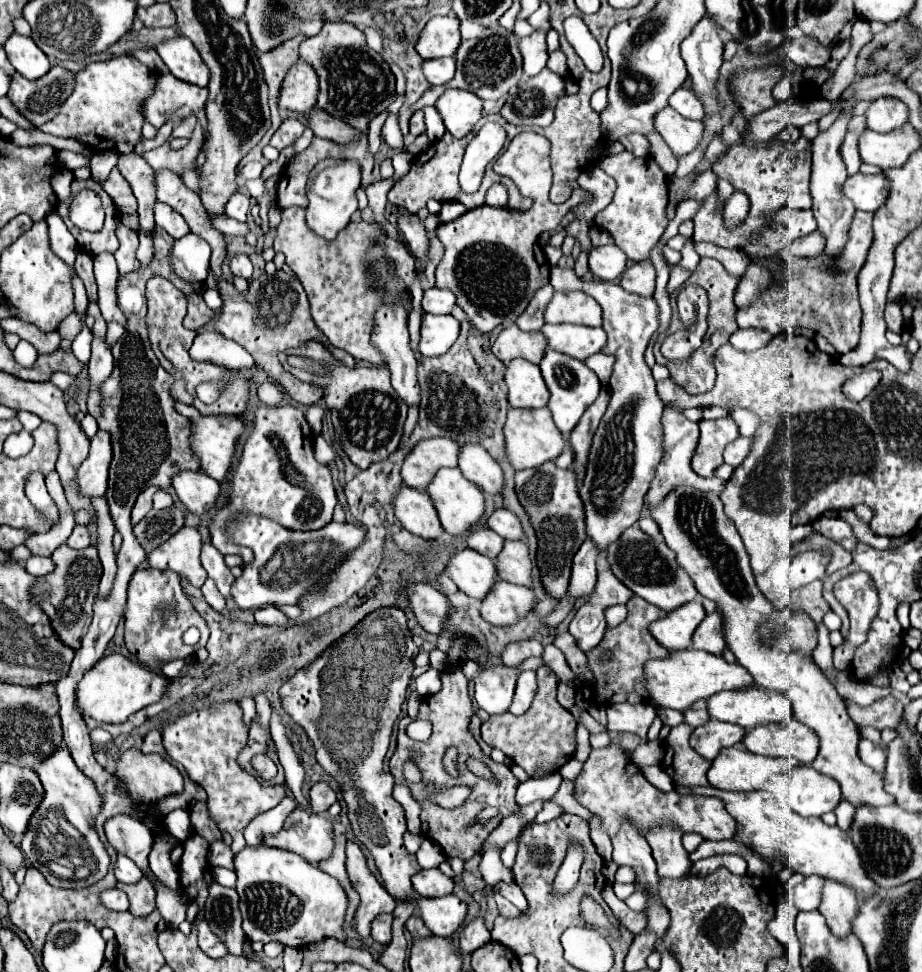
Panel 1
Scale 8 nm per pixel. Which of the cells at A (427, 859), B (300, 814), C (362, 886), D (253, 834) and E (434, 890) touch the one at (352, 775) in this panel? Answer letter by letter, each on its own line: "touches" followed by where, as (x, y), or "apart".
A: touches (417, 861)
B: apart
C: touches (389, 893)
D: apart
E: touches (412, 885)

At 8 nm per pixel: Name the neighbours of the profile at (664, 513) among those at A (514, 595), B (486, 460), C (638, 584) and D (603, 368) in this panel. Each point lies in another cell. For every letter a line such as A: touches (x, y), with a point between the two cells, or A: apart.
A: apart
B: apart
C: touches (682, 568)
D: apart

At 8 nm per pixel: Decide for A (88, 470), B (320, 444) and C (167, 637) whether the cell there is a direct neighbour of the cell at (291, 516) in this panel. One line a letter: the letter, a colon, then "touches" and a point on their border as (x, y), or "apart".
A: apart
B: touches (314, 454)
C: apart

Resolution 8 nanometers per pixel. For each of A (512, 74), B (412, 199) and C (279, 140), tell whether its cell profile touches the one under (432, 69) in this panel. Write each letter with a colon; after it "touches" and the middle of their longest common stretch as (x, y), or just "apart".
A: touches (454, 70)
B: apart
C: apart

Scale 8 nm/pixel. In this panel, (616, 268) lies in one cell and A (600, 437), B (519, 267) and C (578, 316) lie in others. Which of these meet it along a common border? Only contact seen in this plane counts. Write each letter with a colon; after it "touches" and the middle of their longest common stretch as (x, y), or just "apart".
A: touches (607, 281)
B: apart
C: apart

